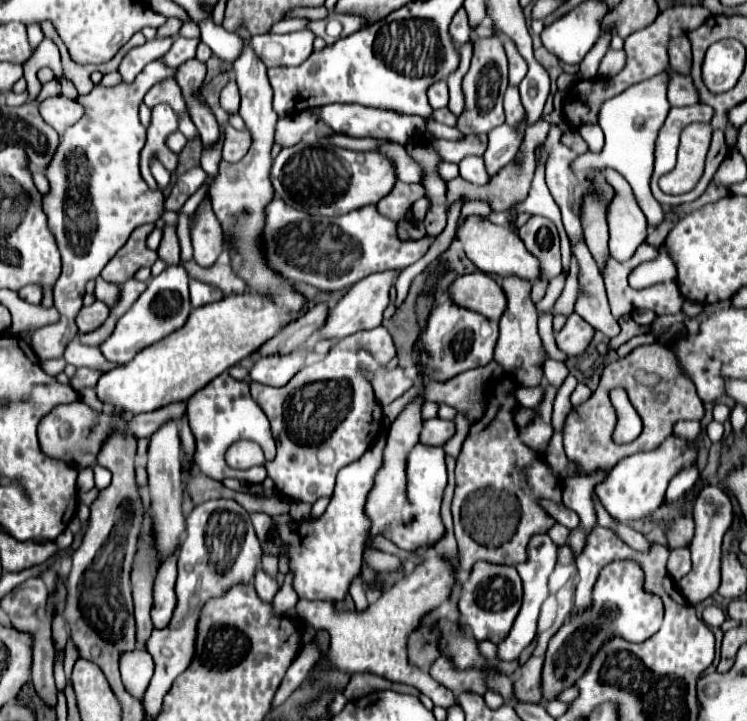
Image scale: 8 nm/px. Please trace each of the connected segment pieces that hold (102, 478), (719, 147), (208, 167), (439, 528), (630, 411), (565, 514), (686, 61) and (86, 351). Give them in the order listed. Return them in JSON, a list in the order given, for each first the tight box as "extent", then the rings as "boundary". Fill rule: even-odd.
[{"extent":[94,464,110,490],"boundary":[[[96,464],[94,466],[94,482],[96,482],[98,490],[106,488],[110,484],[110,470],[106,470],[106,468],[102,468],[102,466]]]},{"extent":[678,130,728,202],"boundary":[[[714,130],[714,132],[712,132],[710,148],[708,150],[708,158],[706,158],[706,170],[704,170],[700,182],[696,184],[696,188],[694,188],[692,192],[678,195],[684,196],[682,202],[692,202],[692,200],[696,200],[698,196],[704,194],[704,190],[708,188],[708,184],[710,184],[714,172],[718,170],[718,166],[720,166],[722,160],[726,158],[726,154],[728,154],[728,146],[726,146],[726,140],[724,140],[724,132],[722,132],[722,130]]]},{"extent":[200,140,222,172],"boundary":[[[222,140],[216,144],[216,146],[212,146],[212,148],[208,148],[206,152],[202,152],[202,160],[200,160],[200,164],[202,164],[202,168],[206,170],[206,172],[216,172],[218,170],[218,162],[220,162],[220,148],[222,148]]]},{"extent":[388,444,446,550],"boundary":[[[416,444],[408,454],[408,498],[416,508],[416,518],[408,526],[392,526],[388,538],[396,542],[404,550],[418,550],[428,546],[428,542],[440,542],[446,534],[446,528],[440,520],[440,504],[442,494],[446,488],[446,464],[444,464],[444,450],[438,446]]]},{"extent":[610,388,642,444],"boundary":[[[614,388],[610,392],[610,400],[616,410],[616,430],[614,430],[614,442],[616,444],[628,444],[642,432],[642,420],[634,406],[628,400],[628,394],[622,388]]]},{"extent":[542,502,580,530],"boundary":[[[542,502],[542,506],[556,518],[558,524],[574,530],[578,524],[580,524],[580,518],[576,512],[570,512],[568,508],[562,508],[560,504],[552,504],[552,502]]]},{"extent":[670,34,690,76],"boundary":[[[678,34],[672,38],[670,46],[670,66],[674,68],[674,72],[682,72],[684,76],[690,74],[690,42],[684,34]]]},{"extent":[64,340,120,372],"boundary":[[[72,340],[64,352],[64,360],[76,368],[98,368],[100,372],[110,372],[114,368],[118,368],[120,364],[108,364],[108,360],[102,356],[102,352],[98,352],[98,348],[92,346],[84,346],[78,340]]]}]

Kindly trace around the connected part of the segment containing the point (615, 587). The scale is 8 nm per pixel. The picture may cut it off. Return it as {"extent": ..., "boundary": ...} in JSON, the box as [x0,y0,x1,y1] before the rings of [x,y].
{"extent":[542,560,662,704],"boundary":[[[620,560],[606,564],[592,588],[590,608],[572,612],[548,642],[542,666],[542,704],[556,700],[562,690],[574,686],[576,680],[582,678],[582,672],[586,672],[586,668],[590,666],[594,652],[598,652],[598,648],[606,644],[606,640],[620,636],[630,642],[644,642],[658,632],[662,616],[662,600],[644,590],[644,572],[638,562]]]}

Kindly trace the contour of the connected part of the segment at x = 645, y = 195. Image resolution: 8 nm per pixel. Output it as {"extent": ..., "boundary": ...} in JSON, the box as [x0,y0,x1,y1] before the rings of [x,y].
{"extent":[574,72,670,232],"boundary":[[[660,72],[658,76],[654,76],[650,80],[644,80],[644,82],[638,82],[634,86],[626,88],[624,92],[620,92],[618,96],[614,96],[602,104],[598,124],[606,136],[604,150],[600,154],[586,152],[586,154],[574,158],[574,172],[578,172],[578,174],[590,172],[594,168],[604,170],[606,166],[618,170],[632,186],[636,202],[640,204],[640,208],[644,210],[644,214],[648,218],[648,226],[650,226],[648,232],[656,230],[658,224],[664,220],[664,210],[650,192],[650,176],[652,176],[652,168],[654,168],[654,142],[666,120],[668,106],[670,104],[666,98],[666,72]]]}

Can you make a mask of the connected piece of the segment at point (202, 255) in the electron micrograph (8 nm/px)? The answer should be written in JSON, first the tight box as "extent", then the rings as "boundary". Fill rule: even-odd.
{"extent":[190,196,222,268],"boundary":[[[206,196],[190,216],[190,234],[194,246],[194,262],[202,268],[214,266],[222,252],[222,228],[214,216],[210,196]]]}

